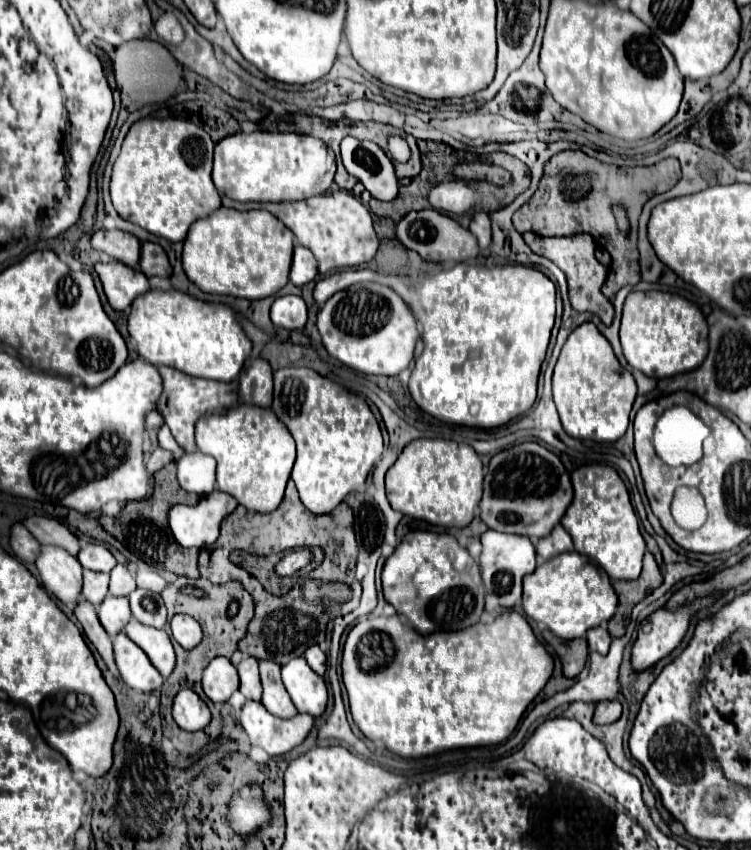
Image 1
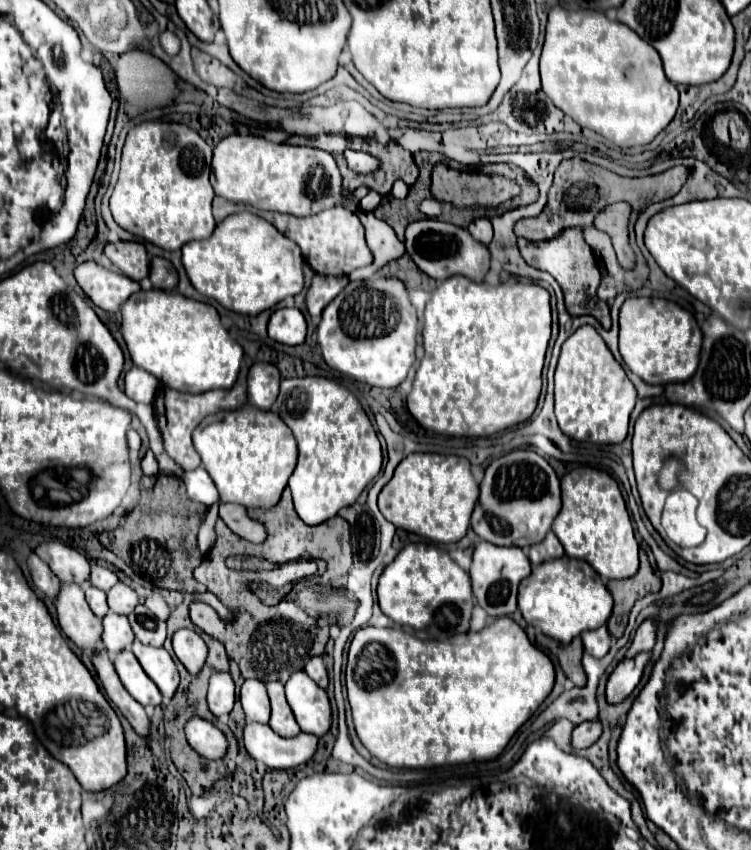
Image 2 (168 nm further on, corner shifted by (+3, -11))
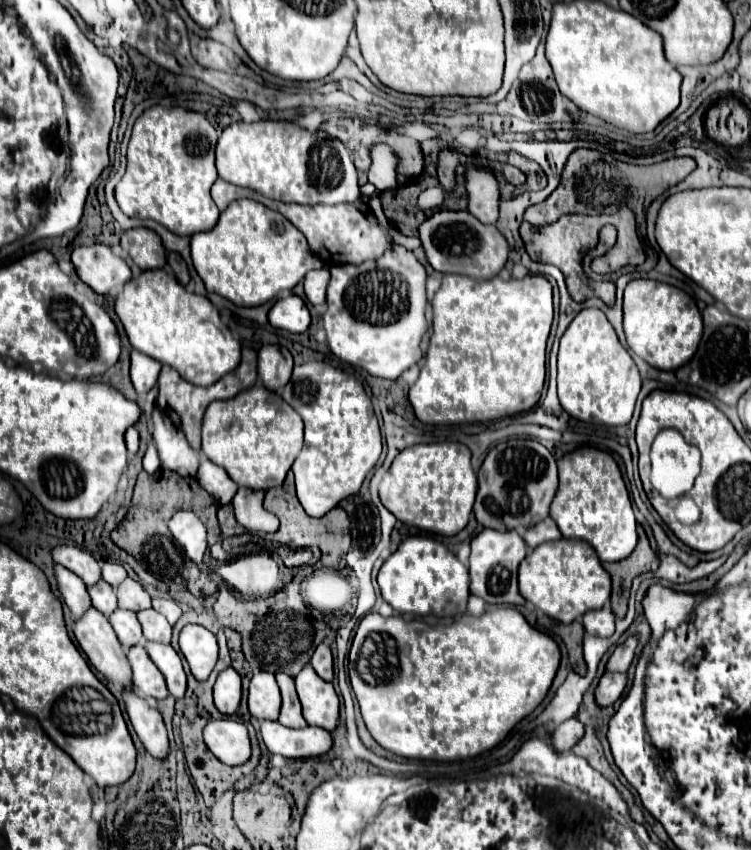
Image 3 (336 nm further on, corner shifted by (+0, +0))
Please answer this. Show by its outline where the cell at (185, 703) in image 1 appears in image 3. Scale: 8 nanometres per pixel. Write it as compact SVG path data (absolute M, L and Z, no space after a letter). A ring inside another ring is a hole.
M233 719L211 721L205 727L205 743L225 765L243 765L251 757L251 741L245 723Z

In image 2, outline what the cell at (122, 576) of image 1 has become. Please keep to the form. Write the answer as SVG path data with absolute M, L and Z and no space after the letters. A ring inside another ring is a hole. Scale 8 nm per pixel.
M118 582L112 590L108 590L108 606L112 612L130 614L136 608L136 604L138 604L138 594L124 582Z

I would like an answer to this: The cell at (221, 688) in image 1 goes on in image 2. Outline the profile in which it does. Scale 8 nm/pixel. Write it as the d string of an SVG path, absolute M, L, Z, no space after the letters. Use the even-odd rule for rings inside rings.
M214 672L208 686L208 708L214 716L230 714L234 706L234 682L228 672Z

